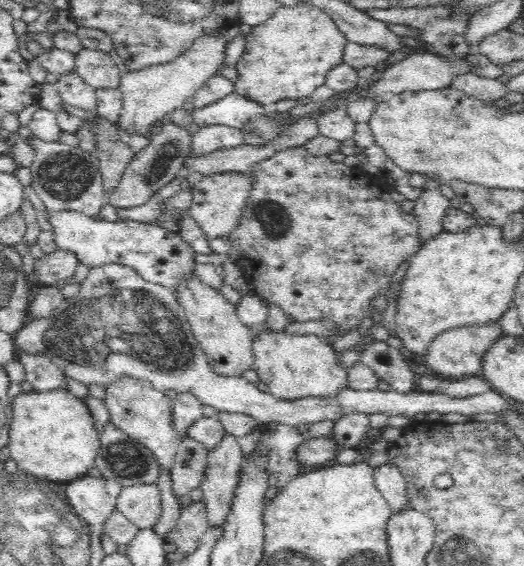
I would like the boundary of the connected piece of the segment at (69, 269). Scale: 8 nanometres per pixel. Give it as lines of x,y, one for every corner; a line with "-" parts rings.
58,249
55,253
44,255
35,260
34,273
40,284
47,286
63,281
69,281
79,266
79,259
73,252

